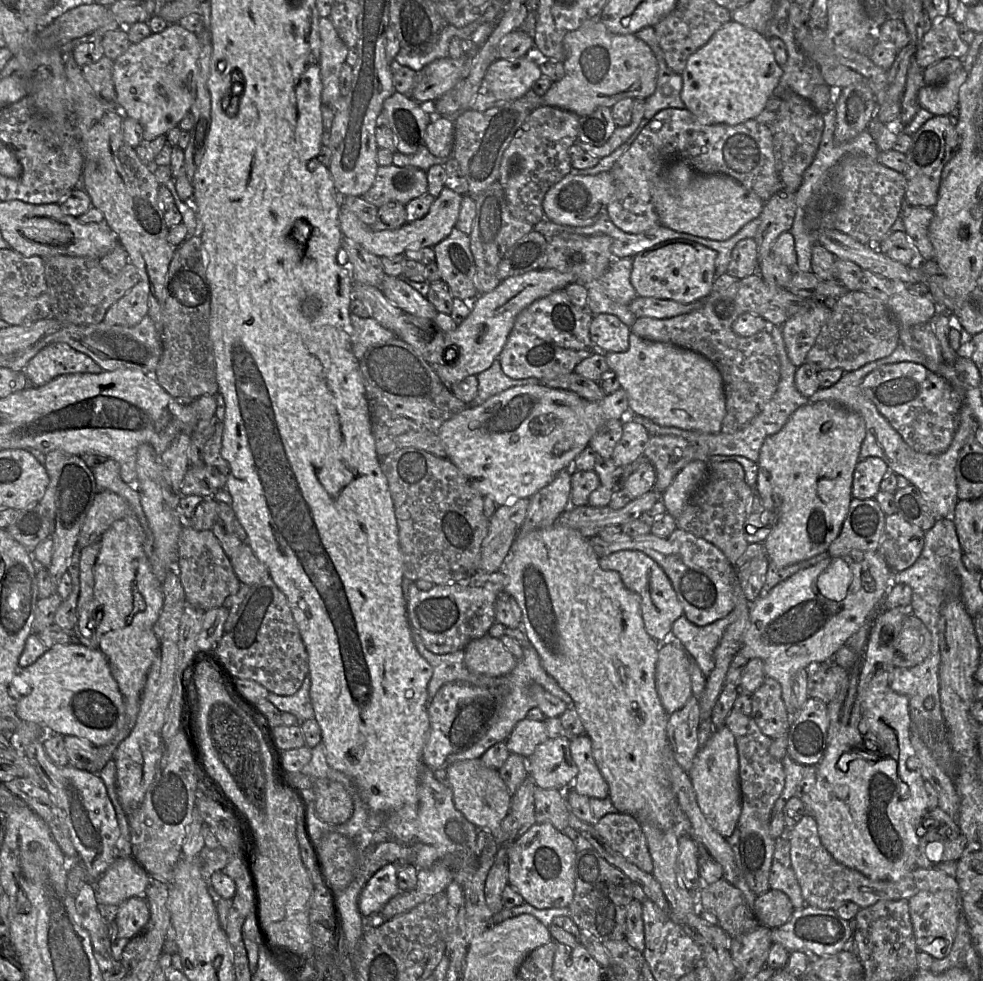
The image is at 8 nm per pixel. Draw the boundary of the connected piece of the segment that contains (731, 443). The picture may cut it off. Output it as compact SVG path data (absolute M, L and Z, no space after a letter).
M779 346L779 351L776 352L780 363L780 378L775 393L763 409L750 422L734 432L723 433L719 431L715 434L709 434L700 431L682 430L676 427L663 427L655 424L647 418L635 415L631 410L624 412L620 421L622 423L628 421L639 423L645 427L650 436L674 435L683 437L690 443L700 446L710 455L738 455L757 463L760 448L764 440L768 436L780 431L793 412L809 402L809 399L804 397L795 386L794 376L796 367L789 360L785 346Z

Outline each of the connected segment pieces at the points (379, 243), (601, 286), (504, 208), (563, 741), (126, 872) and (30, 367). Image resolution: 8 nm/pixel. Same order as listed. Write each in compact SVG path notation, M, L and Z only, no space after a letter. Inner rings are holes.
M444 187L437 196L428 213L415 221L406 222L400 228L394 230L373 231L370 226L363 223L351 212L340 198L339 221L342 235L359 244L368 252L379 257L393 257L405 252L422 247L434 247L449 236L458 219L463 196L451 189Z
M632 258L614 259L609 270L586 286L586 310L592 315L606 313L617 316L631 327L637 317L630 311L630 303L638 296L631 284Z
M497 180L475 199L476 214L469 234L470 249L476 266L475 287L485 294L494 290L502 281L498 276L498 265L506 251L519 239L534 230L534 225L515 218L509 209L505 190Z
M566 737L548 739L540 744L527 759L529 776L541 789L557 789L565 792L578 775Z
M118 857L95 882L98 904L120 906L129 898L145 898L151 877L133 857Z
M64 342L49 344L27 363L25 374L29 385L43 386L52 379L76 373L99 374L103 370L91 357Z

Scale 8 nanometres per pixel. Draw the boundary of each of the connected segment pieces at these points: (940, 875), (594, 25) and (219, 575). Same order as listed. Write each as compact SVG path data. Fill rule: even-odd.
M804 814L785 837L790 843L790 859L806 905L822 909L834 909L846 902L854 902L860 908L882 900L910 899L920 891L949 892L959 899L959 886L955 877L937 868L916 867L898 880L874 880L861 872L837 862L822 845L815 819Z
M599 16L586 20L579 29L567 33L563 46L566 52L563 61L565 76L553 82L542 97L545 105L571 111L581 117L591 114L598 107L611 108L624 98L646 99L656 89L658 63L651 48L634 34L609 32Z
M185 524L178 544L177 573L181 579L187 604L207 611L223 606L227 597L237 594L241 582L234 572L230 558L212 530L198 531Z

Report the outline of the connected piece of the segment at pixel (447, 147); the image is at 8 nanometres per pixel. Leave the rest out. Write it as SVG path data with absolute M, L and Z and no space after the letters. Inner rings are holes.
M434 116L426 128L424 146L438 158L451 157L454 142L454 121Z

